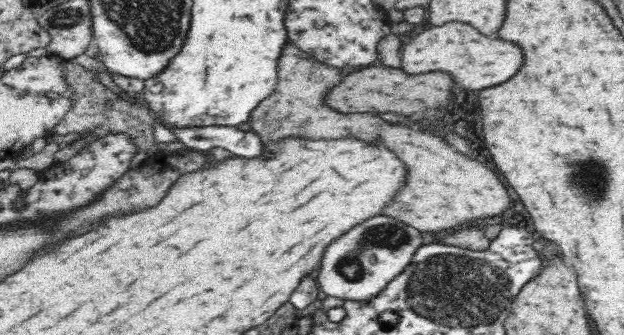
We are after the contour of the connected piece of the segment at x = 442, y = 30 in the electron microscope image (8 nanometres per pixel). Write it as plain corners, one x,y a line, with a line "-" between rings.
445,24
439,28
425,30
403,48
405,72
451,72
455,80
469,90
483,90
511,80
523,68
523,62
525,56
519,44
501,38
489,38
469,24

